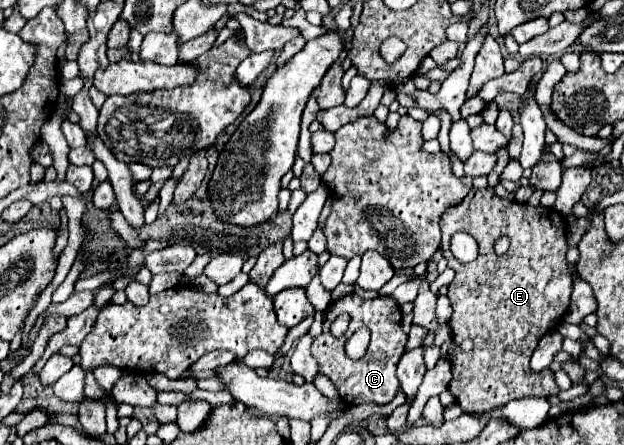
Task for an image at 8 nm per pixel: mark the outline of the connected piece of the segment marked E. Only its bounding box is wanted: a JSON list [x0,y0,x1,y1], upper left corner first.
[441,190,571,412]

